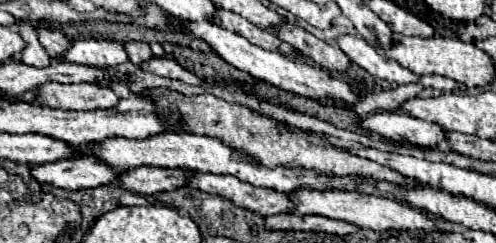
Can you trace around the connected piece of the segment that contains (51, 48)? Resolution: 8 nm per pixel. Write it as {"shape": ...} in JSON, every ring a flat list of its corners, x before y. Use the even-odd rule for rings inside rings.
{"shape":[[40,27,38,29,38,39,40,39,42,47,46,49,46,53,56,61,62,61,62,53,68,51,68,47,70,47,70,43,66,41,66,37,60,31]]}

